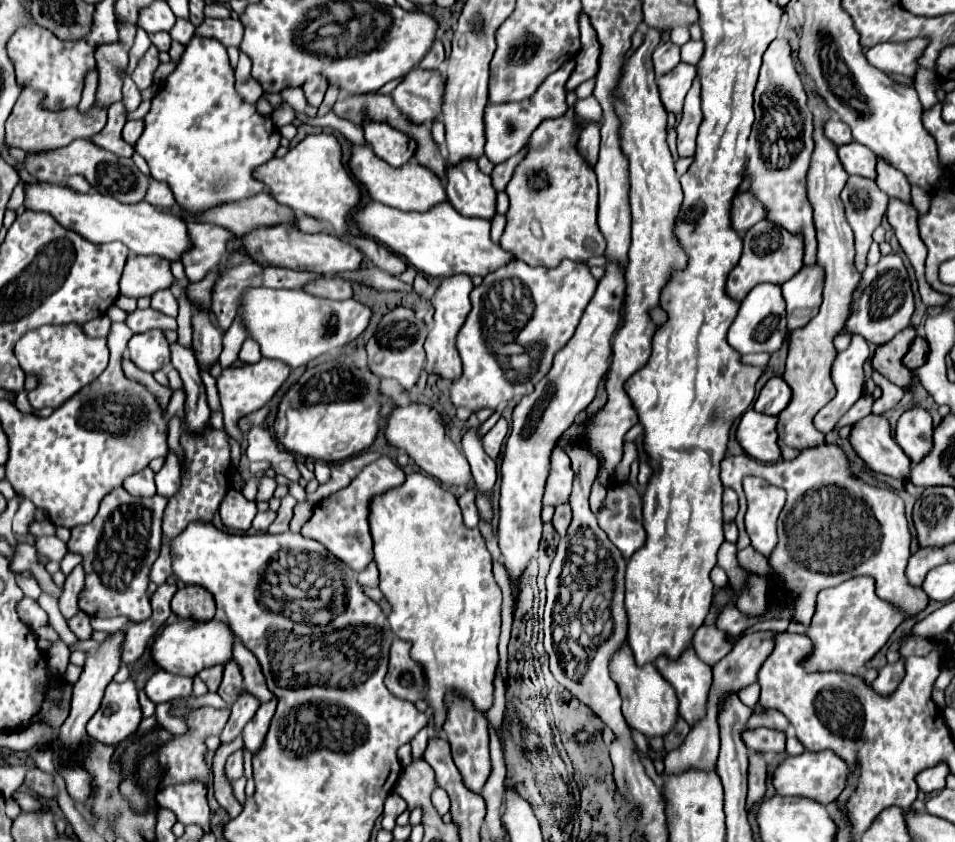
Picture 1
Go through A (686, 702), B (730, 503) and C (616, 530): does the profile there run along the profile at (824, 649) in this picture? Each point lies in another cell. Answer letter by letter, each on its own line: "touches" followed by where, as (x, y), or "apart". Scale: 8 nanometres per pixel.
A: apart
B: apart
C: apart

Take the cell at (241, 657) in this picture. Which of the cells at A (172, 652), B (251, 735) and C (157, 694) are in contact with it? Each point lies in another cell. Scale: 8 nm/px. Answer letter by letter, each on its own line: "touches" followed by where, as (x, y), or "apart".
A: touches (233, 648)
B: touches (267, 701)
C: apart

